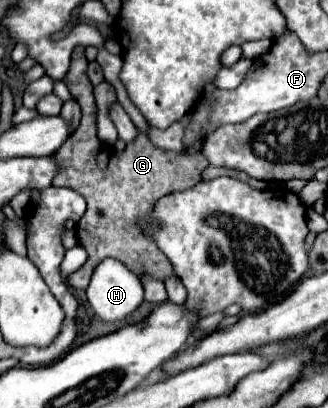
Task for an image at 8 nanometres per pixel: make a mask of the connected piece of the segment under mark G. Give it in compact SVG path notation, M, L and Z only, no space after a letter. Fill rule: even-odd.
M77 46L73 50L71 66L63 82L67 84L73 98L79 102L83 110L83 118L81 118L81 126L53 154L59 166L59 172L53 178L53 186L73 188L77 194L81 194L87 200L87 210L83 218L79 220L75 234L77 234L79 244L87 250L89 258L77 272L69 276L69 286L85 290L89 286L91 272L103 258L115 258L123 262L137 276L149 274L157 280L165 280L167 276L173 274L169 260L157 250L157 246L151 240L145 240L143 232L133 224L133 218L145 216L147 212L151 212L153 204L161 196L187 190L195 186L199 180L213 180L219 176L231 176L231 178L236 176L243 180L243 176L237 170L209 166L209 162L205 160L201 152L189 154L189 152L169 152L169 150L157 148L141 132L137 140L133 140L133 144L127 144L123 152L111 150L107 156L107 146L101 144L95 134L95 100L93 100L93 84L89 82L87 75L88 64L85 47ZM99 216L111 218L111 220L101 220Z

